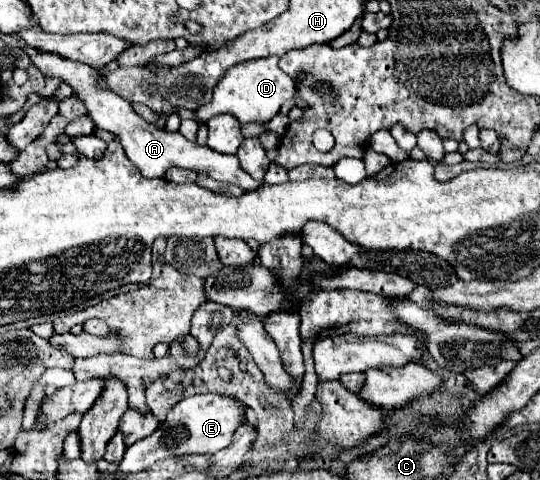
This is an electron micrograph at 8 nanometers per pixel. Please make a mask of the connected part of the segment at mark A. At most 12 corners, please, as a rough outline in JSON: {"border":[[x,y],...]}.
{"border":[[24,49],[86,103],[150,179],[184,167],[242,191],[262,187],[236,155],[168,133],[100,85],[102,71]]}

